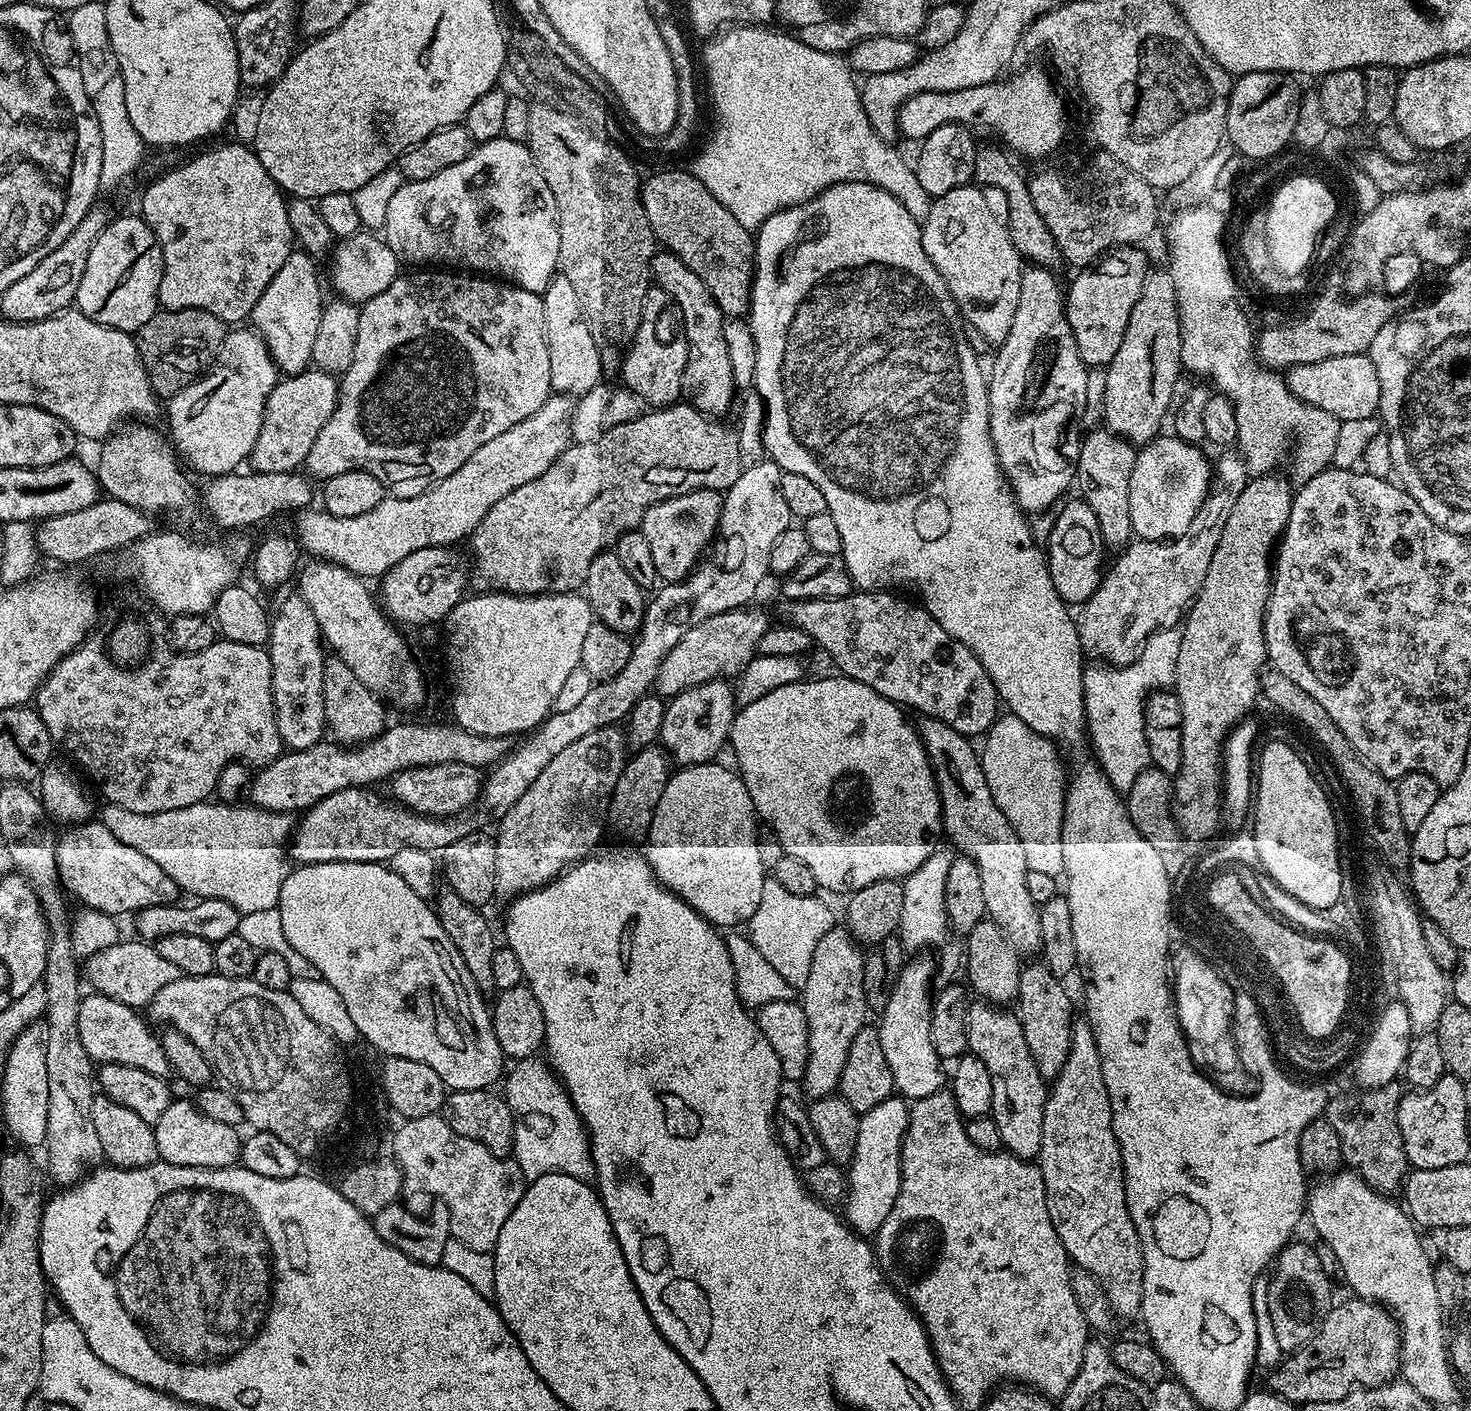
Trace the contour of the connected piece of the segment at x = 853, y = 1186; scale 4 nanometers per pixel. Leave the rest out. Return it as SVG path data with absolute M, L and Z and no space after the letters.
M893 1094L878 1102L874 1110L860 1116L858 1146L854 1146L852 1162L846 1172L848 1190L842 1201L842 1215L849 1226L865 1238L875 1237L898 1199L902 1182L902 1142L908 1125L909 1107L909 1101L903 1096Z

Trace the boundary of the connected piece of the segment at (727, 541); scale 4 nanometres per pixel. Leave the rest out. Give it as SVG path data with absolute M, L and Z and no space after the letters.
M761 458L757 464L752 464L749 468L747 465L741 471L738 482L734 482L734 486L730 486L722 496L719 539L711 545L710 551L692 569L692 573L688 577L684 580L665 583L664 589L661 587L655 593L657 596L653 600L651 597L647 601L644 609L644 621L640 624L640 630L635 637L632 653L626 666L622 670L618 670L618 674L614 674L614 678L593 683L590 694L586 694L586 698L582 698L582 702L577 702L571 710L552 712L538 728L533 728L521 739L524 741L517 748L515 745L508 755L487 769L480 785L480 795L476 797L475 805L467 812L462 812L459 816L443 818L423 816L422 813L413 812L412 809L403 807L391 799L383 800L376 790L369 790L367 787L338 790L334 794L322 798L313 808L307 809L299 817L290 837L291 859L297 865L329 864L335 860L383 864L394 854L398 854L400 848L417 848L435 853L437 850L450 846L450 842L458 842L458 838L477 835L481 830L487 829L484 828L487 824L495 825L500 821L508 813L510 806L514 806L514 802L518 802L518 798L522 798L522 794L526 794L526 790L530 790L530 782L534 782L534 778L538 778L538 774L542 774L542 770L546 770L550 758L555 758L561 750L566 750L566 746L578 742L578 738L583 738L586 734L594 734L594 730L610 728L627 721L632 707L641 698L649 695L653 689L656 675L662 666L662 658L666 658L666 654L670 654L670 650L674 650L674 646L678 646L678 642L686 634L686 630L698 626L698 622L706 622L706 618L714 618L714 614L722 614L731 609L745 607L753 601L751 599L755 596L764 578L769 575L770 551L773 550L773 546L781 534L787 528L793 527L794 524L790 506L786 506L786 501L782 499L781 471L782 469L777 464L767 458Z

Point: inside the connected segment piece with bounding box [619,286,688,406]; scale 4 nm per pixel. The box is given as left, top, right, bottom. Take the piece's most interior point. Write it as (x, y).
(653, 367)

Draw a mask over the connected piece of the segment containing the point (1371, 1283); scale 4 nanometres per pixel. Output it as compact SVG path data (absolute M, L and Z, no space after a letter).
M1337 1170L1331 1174L1325 1175L1315 1185L1311 1185L1310 1191L1306 1197L1306 1216L1316 1227L1316 1232L1322 1239L1328 1243L1330 1251L1336 1255L1336 1260L1340 1263L1340 1268L1344 1271L1344 1276L1348 1279L1348 1284L1353 1288L1355 1295L1361 1300L1371 1300L1375 1303L1384 1305L1389 1309L1393 1316L1396 1317L1400 1325L1400 1349L1402 1362L1407 1364L1408 1368L1412 1368L1412 1376L1424 1376L1424 1372L1428 1372L1428 1376L1436 1376L1436 1380L1444 1380L1444 1376L1449 1376L1454 1372L1453 1365L1450 1363L1450 1352L1446 1347L1446 1336L1444 1340L1444 1316L1446 1310L1438 1302L1437 1287L1434 1286L1435 1267L1434 1261L1426 1256L1426 1250L1423 1249L1421 1242L1421 1233L1418 1231L1417 1225L1413 1224L1407 1211L1399 1203L1396 1204L1391 1195L1375 1192L1355 1170Z

